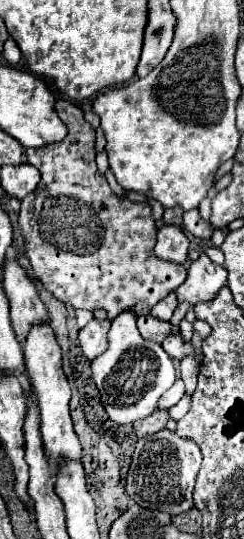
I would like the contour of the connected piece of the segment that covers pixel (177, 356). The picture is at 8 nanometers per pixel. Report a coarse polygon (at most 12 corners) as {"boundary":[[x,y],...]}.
{"boundary":[[171,333],[161,345],[175,361],[199,357],[201,349]]}

